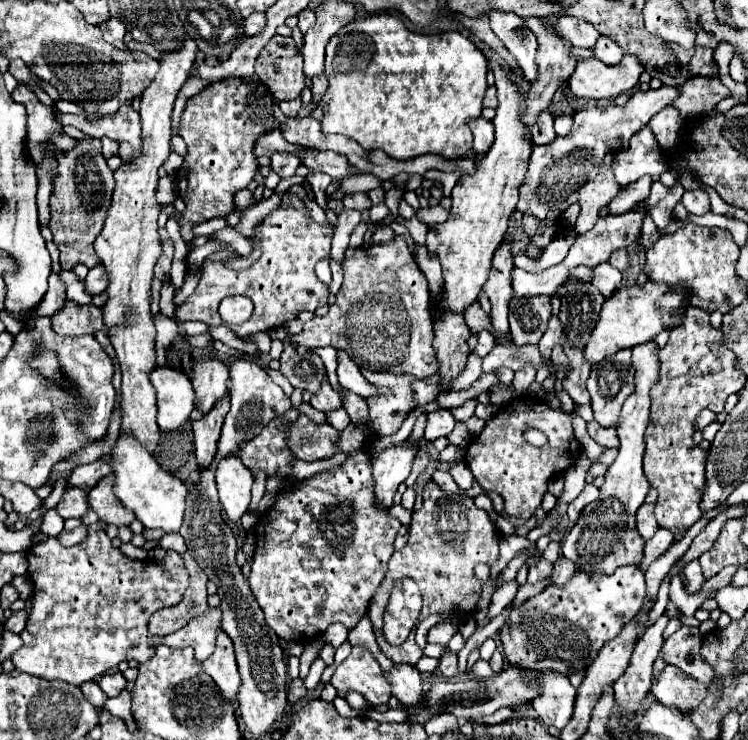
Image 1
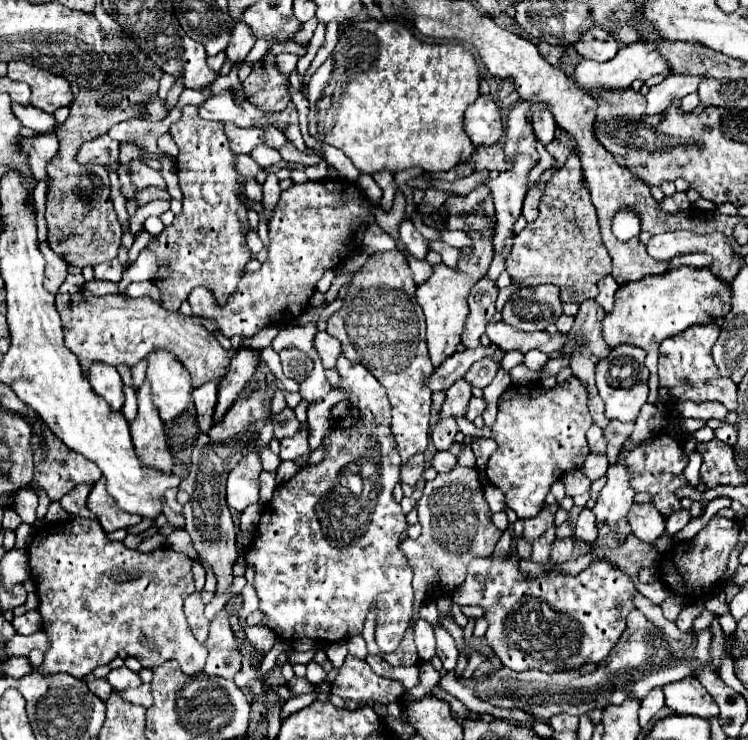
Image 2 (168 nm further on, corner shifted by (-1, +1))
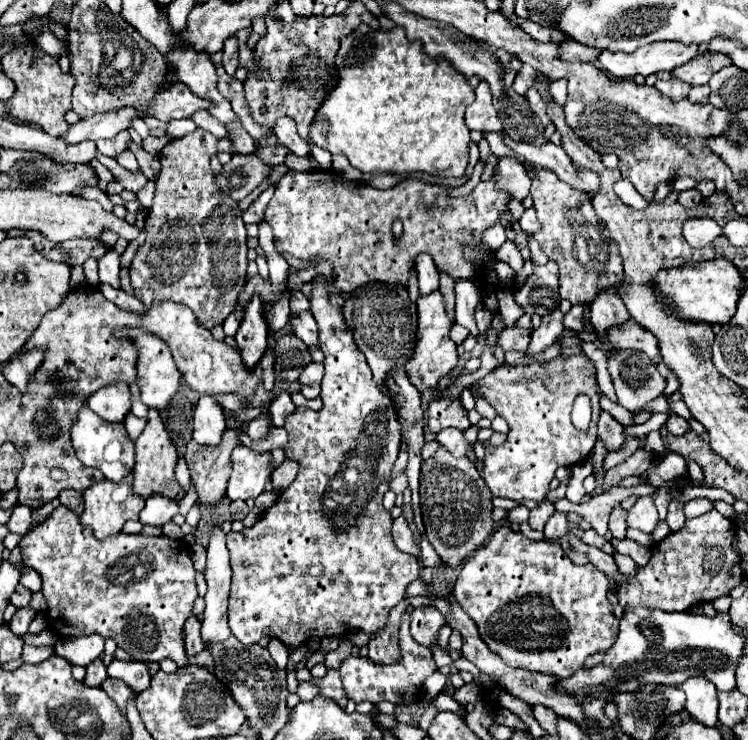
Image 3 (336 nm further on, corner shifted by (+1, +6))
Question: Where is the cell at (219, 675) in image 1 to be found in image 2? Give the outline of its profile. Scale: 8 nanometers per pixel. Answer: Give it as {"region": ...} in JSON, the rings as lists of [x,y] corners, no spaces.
{"region":[[[220,610],[216,618],[210,622],[206,648],[208,648],[208,660],[204,672],[232,680],[234,674],[240,670],[242,656],[238,654],[238,644],[230,630],[226,610]]]}

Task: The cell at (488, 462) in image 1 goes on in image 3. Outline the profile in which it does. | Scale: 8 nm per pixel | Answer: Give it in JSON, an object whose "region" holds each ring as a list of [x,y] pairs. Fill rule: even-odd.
{"region":[[[580,353],[568,359],[556,357],[548,363],[532,363],[532,365],[500,365],[492,373],[488,373],[484,379],[480,379],[478,389],[482,397],[496,409],[496,413],[508,423],[508,439],[500,447],[486,447],[486,461],[484,461],[484,481],[490,487],[492,495],[506,497],[516,503],[522,501],[544,501],[544,497],[550,491],[550,481],[554,479],[554,473],[558,467],[572,467],[576,463],[586,461],[590,455],[594,441],[596,441],[596,423],[600,417],[600,403],[598,403],[598,385],[596,385],[596,369],[592,361]],[[584,393],[592,401],[592,421],[588,431],[578,431],[570,421],[570,411],[574,399]]]}

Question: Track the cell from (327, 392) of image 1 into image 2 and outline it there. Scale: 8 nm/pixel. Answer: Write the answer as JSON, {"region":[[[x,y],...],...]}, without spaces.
{"region":[[[314,356],[314,370],[312,374],[300,384],[300,396],[308,402],[316,402],[322,396],[326,396],[332,390],[332,386],[328,384],[326,376],[324,376],[324,366],[320,362],[318,356]]]}

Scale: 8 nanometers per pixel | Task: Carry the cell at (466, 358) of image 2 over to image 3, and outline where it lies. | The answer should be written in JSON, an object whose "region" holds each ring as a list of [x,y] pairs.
{"region":[[[510,327],[510,329],[504,329],[504,331],[496,337],[496,347],[500,347],[502,351],[512,351],[512,349],[516,349],[516,351],[526,351],[528,341],[530,341],[530,333],[528,333],[528,331]]]}

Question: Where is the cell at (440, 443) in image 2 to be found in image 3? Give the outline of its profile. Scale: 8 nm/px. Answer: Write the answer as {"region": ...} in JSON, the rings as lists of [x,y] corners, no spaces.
{"region":[[[442,429],[440,433],[436,433],[436,441],[446,447],[454,457],[466,457],[466,439],[460,429]]]}

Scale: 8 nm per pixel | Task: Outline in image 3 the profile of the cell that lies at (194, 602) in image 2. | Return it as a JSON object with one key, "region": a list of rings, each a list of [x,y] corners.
{"region":[[[192,613],[184,625],[184,641],[188,647],[188,655],[196,655],[200,651],[204,651],[204,643],[200,639],[200,619]]]}

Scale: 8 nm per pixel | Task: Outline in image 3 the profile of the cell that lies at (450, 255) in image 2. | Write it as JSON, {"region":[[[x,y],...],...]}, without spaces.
{"region":[[[456,279],[456,323],[470,329],[474,337],[478,337],[478,329],[474,323],[474,309],[480,303],[480,285],[472,279]]]}

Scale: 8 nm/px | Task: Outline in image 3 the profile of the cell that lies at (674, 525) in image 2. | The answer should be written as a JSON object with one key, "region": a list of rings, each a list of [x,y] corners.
{"region":[[[692,499],[692,501],[684,503],[684,515],[688,519],[692,519],[692,517],[698,517],[698,515],[704,515],[712,507],[714,507],[714,503],[710,499]]]}

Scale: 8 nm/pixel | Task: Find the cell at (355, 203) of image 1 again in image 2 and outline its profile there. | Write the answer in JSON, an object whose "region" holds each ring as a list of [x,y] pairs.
{"region":[[[396,194],[396,200],[394,200],[394,210],[390,212],[384,212],[382,208],[374,208],[374,216],[376,216],[376,222],[380,224],[380,228],[390,234],[394,240],[396,240],[396,248],[406,256],[406,246],[400,242],[398,238],[398,226],[400,226],[400,220],[404,218],[404,196],[402,194]]]}

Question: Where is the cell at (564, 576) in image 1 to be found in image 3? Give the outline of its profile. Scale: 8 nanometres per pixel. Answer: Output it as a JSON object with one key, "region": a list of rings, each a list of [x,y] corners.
{"region":[[[554,513],[546,527],[544,527],[544,537],[550,539],[550,541],[560,541],[564,535],[568,533],[568,521],[566,521],[566,515],[564,513]]]}

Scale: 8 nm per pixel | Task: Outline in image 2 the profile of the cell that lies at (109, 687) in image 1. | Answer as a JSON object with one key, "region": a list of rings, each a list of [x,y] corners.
{"region":[[[122,666],[122,668],[116,668],[116,670],[110,670],[110,674],[106,676],[108,682],[112,684],[114,690],[126,690],[126,688],[136,688],[142,684],[140,676],[136,672],[132,672],[130,668]]]}

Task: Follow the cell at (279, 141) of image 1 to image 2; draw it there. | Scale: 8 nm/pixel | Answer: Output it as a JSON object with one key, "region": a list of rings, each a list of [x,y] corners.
{"region":[[[224,122],[224,130],[234,154],[250,154],[258,144],[262,144],[262,130],[258,128],[240,128],[234,122]]]}

